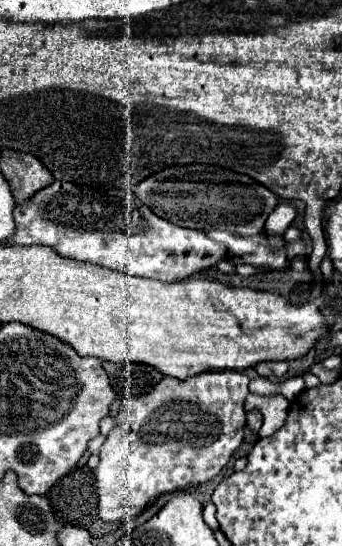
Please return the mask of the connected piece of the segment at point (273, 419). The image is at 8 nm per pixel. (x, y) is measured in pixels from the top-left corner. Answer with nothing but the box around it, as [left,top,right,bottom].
[245,393,289,437]

